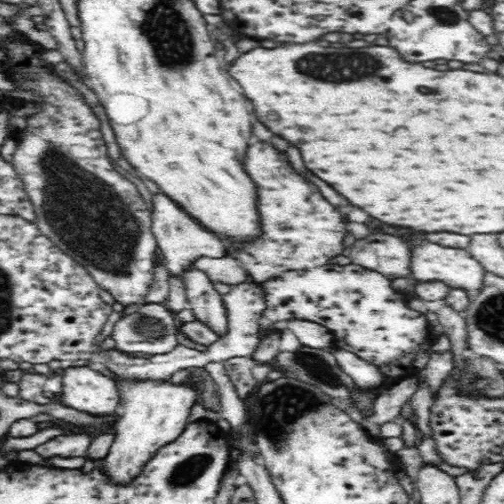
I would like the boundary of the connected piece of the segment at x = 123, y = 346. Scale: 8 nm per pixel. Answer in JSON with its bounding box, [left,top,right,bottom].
[110,303,178,355]

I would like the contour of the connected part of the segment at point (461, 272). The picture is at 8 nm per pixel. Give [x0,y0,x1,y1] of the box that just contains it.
[410,242,484,292]

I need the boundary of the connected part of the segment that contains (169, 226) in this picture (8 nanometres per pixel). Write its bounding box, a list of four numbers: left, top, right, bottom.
[151,193,226,277]

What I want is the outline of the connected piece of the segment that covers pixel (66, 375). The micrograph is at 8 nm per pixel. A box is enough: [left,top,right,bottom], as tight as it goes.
[59,364,120,418]

